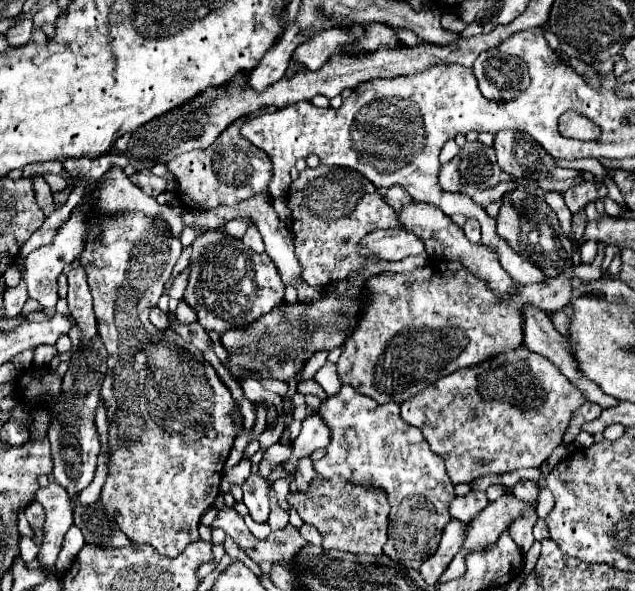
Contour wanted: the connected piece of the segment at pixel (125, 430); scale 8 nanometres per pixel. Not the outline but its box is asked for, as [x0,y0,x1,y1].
[73,213,237,557]

